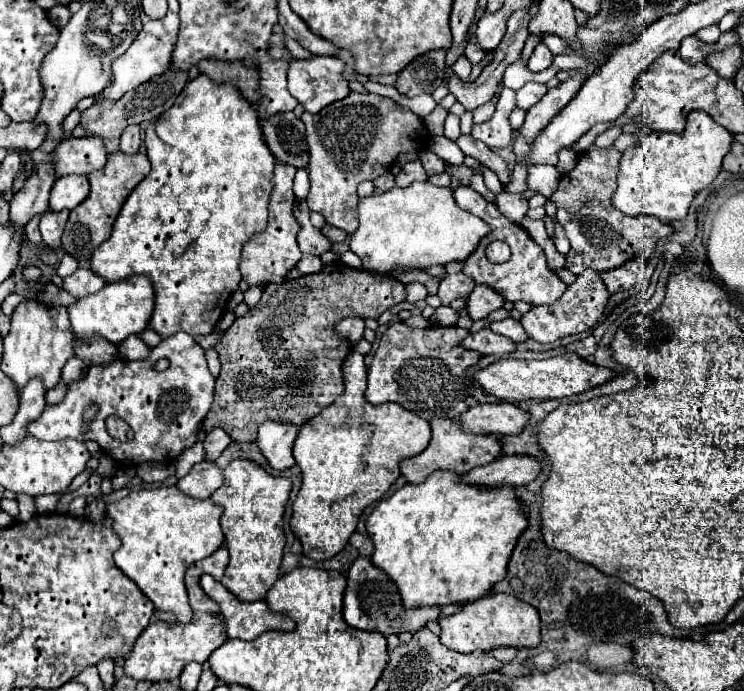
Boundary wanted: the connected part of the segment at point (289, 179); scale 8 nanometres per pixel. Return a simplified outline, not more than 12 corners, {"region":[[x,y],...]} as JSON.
{"region":[[276,161],[268,225],[242,251],[248,285],[282,283],[300,261],[294,167]]}

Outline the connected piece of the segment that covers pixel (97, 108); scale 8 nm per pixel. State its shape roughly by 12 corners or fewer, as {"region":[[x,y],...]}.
{"region":[[170,67],[120,101],[82,111],[86,137],[118,151],[128,125],[152,121],[180,95],[186,71]]}

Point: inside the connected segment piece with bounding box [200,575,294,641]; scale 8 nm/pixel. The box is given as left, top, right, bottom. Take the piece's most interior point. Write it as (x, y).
(245, 621)

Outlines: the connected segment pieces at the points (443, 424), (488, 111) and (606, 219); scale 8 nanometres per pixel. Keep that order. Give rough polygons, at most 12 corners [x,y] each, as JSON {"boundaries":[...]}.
{"boundaries":[[[432,419],[430,445],[400,463],[408,483],[462,475],[500,455],[496,437]],[[498,93],[488,103],[474,109],[474,123],[484,123],[496,109]],[[590,147],[550,197],[566,269],[652,255],[672,227],[612,207],[620,153]]]}

